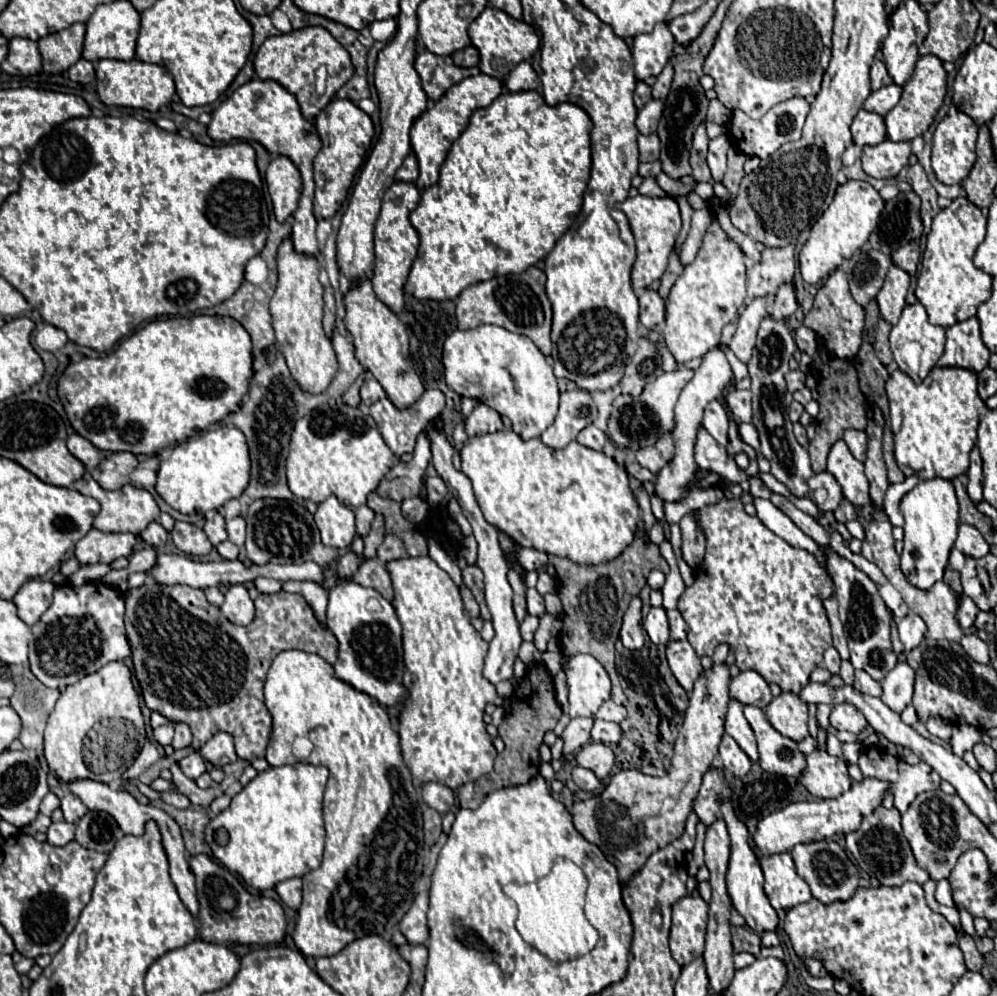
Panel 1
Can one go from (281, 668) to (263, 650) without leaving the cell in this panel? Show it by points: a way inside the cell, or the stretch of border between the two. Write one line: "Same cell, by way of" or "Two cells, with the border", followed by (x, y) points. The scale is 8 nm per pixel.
Two cells, with the border (267, 705), (264, 701), (266, 675), (273, 660), (281, 652), (302, 650), (303, 652), (319, 656)

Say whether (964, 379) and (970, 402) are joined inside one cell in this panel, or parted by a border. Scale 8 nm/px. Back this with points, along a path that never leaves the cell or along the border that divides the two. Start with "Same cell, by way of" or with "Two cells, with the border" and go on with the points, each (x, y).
Same cell, by way of (967, 391)

